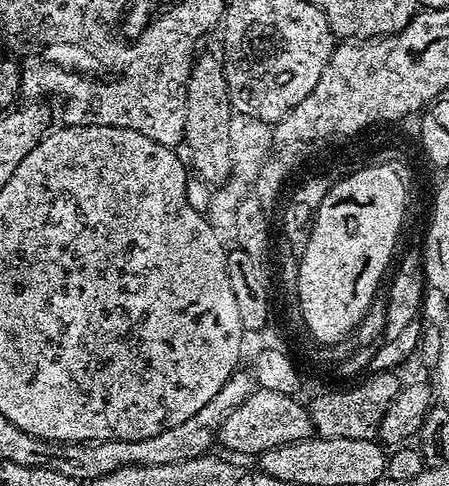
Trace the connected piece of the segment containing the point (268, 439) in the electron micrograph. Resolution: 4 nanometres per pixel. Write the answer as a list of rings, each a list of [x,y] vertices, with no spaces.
[[[271,389],[253,391],[251,397],[247,397],[247,401],[231,409],[231,413],[223,421],[223,425],[217,431],[219,443],[237,455],[260,457],[263,452],[275,449],[279,445],[310,438],[314,434],[313,422],[308,406],[299,400],[300,398],[291,395],[275,393]]]

